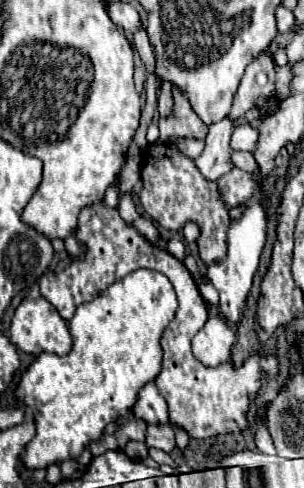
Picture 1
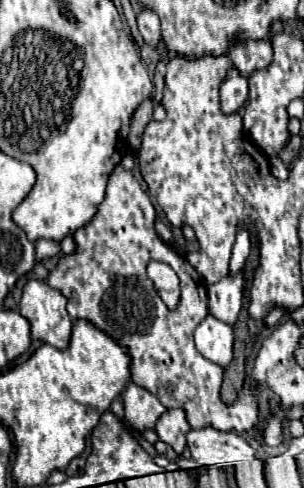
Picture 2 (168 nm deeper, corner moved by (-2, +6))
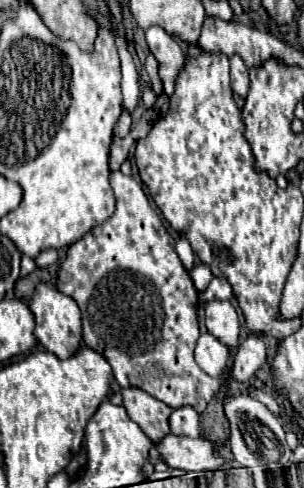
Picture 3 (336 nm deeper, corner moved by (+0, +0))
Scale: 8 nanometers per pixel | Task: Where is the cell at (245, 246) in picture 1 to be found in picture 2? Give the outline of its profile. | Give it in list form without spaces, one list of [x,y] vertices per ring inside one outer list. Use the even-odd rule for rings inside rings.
[[[243,270],[235,274],[227,274],[223,280],[217,284],[209,286],[207,296],[209,296],[209,312],[223,320],[225,324],[235,324],[241,304],[243,304],[243,284],[245,284],[245,274]]]

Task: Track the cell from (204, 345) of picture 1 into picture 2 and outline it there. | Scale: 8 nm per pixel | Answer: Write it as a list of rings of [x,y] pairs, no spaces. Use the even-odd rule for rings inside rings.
[[[207,314],[207,318],[195,328],[195,344],[197,350],[211,362],[219,366],[227,366],[233,358],[233,326],[217,320]]]

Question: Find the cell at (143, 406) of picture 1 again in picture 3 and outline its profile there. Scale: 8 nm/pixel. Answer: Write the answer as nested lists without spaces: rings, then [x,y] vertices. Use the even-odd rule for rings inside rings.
[[[125,388],[123,390],[123,406],[129,418],[153,440],[159,442],[165,434],[169,434],[169,408],[165,402],[153,398],[141,388]]]

